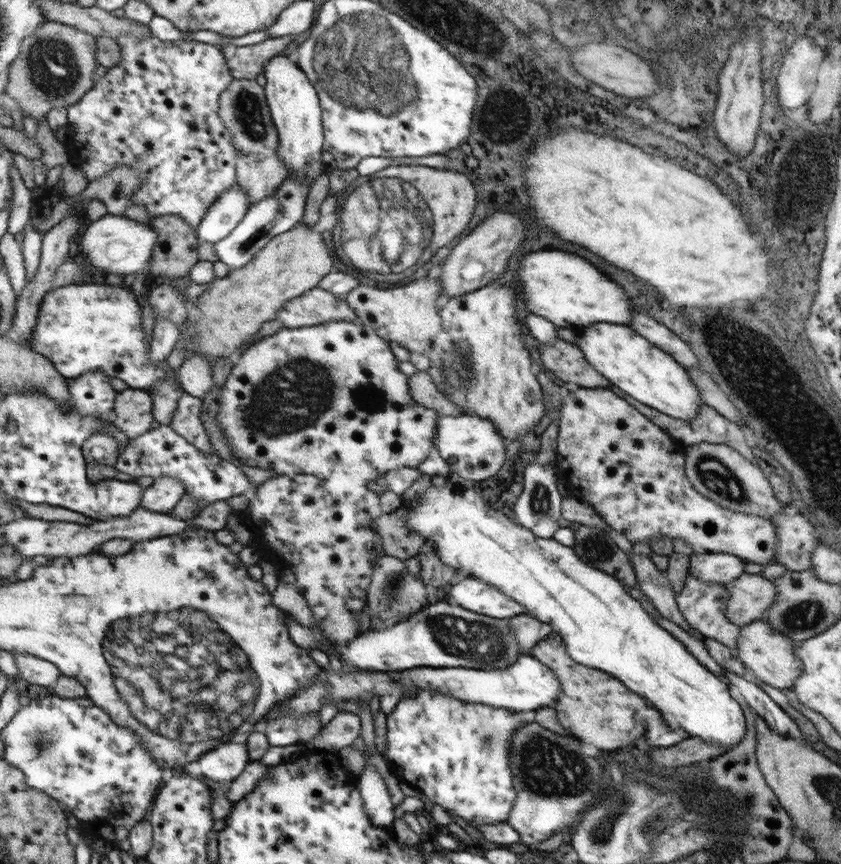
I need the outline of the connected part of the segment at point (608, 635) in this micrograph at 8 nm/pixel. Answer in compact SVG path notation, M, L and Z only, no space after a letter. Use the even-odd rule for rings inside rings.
M447 478L441 489L435 489L430 484L429 488L423 492L419 499L421 499L419 504L411 507L402 503L401 508L406 510L406 525L414 533L419 533L423 540L432 540L434 542L435 549L433 552L437 554L437 560L439 560L441 564L453 568L453 570L469 572L471 576L475 576L475 578L479 578L479 580L482 580L485 584L498 588L506 597L512 598L515 602L521 604L524 608L523 614L532 616L548 624L551 630L564 640L566 651L573 660L577 661L579 664L587 665L589 668L596 668L609 673L612 677L615 677L626 685L631 692L639 692L639 696L643 696L645 700L651 700L651 706L660 714L661 720L663 720L665 724L669 724L672 729L681 730L681 732L689 734L688 737L700 738L704 743L727 745L724 753L730 751L739 740L743 738L743 735L746 734L747 724L745 723L745 719L743 719L743 713L741 713L739 704L731 698L727 691L728 684L719 680L714 673L708 670L685 647L682 641L676 638L672 633L667 632L666 629L663 629L661 625L657 624L653 617L642 608L640 602L627 594L625 586L616 578L581 562L581 560L575 556L571 547L563 546L552 538L539 538L535 536L530 529L521 528L521 526L517 526L517 523L513 524L513 522L511 522L509 518L505 518L505 515L501 514L500 511L491 510L473 490L463 490L463 486L455 486L453 482L447 482Z

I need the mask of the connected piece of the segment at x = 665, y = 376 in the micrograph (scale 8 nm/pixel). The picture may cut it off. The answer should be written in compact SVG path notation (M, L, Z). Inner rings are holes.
M595 323L575 331L577 345L595 370L613 384L657 412L683 421L691 421L703 402L696 384L686 369L669 353L653 345L633 329L621 324Z

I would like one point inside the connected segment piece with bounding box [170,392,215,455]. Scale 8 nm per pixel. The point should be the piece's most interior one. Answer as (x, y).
(187, 421)

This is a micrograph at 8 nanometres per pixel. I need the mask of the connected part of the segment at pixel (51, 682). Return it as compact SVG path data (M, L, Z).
M12 652L16 656L20 668L22 682L24 684L37 684L39 686L55 686L62 675L60 668L43 660L43 657L33 656L27 652Z

